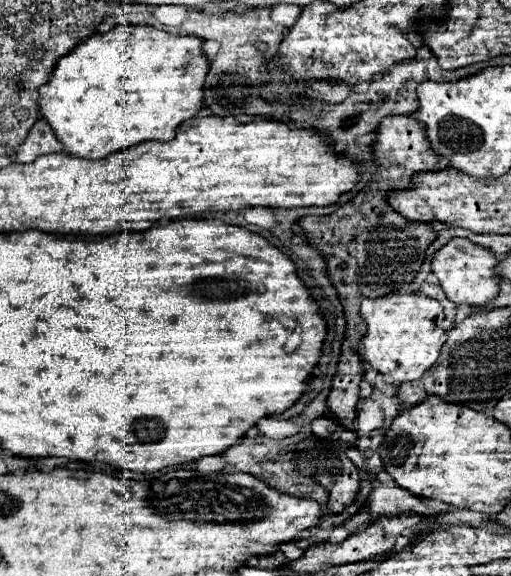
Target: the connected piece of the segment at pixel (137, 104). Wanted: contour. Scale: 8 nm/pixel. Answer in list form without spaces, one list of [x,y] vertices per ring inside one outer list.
[[[119,25],[113,27],[107,33],[95,33],[87,39],[83,39],[77,49],[73,49],[73,53],[67,53],[65,57],[61,57],[53,71],[51,77],[45,85],[41,85],[41,91],[37,93],[37,105],[39,105],[39,113],[43,115],[43,119],[51,125],[55,137],[61,141],[63,151],[69,155],[77,155],[83,159],[103,159],[115,151],[133,147],[137,143],[143,141],[171,141],[175,137],[175,129],[179,123],[191,119],[197,115],[197,111],[203,107],[203,83],[205,83],[205,73],[209,69],[209,61],[205,59],[203,51],[201,51],[201,39],[193,37],[193,35],[173,35],[167,31],[161,31],[153,25]]]

